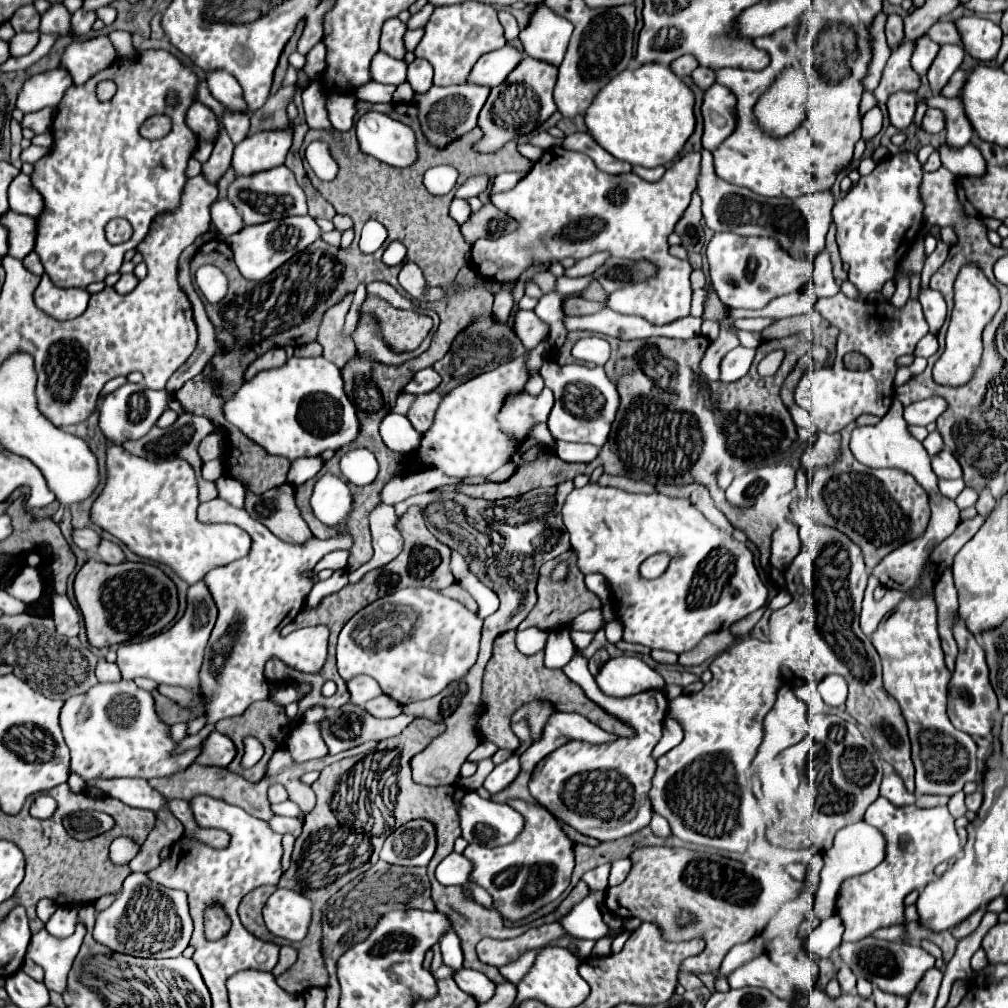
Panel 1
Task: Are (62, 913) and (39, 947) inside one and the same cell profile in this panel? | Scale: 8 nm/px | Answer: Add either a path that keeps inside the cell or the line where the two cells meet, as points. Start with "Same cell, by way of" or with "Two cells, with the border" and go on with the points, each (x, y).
Two cells, with the border (44, 925), (46, 930), (52, 936), (59, 939), (65, 939), (69, 938), (72, 934), (74, 934), (75, 929), (77, 928), (77, 921), (79, 921)

